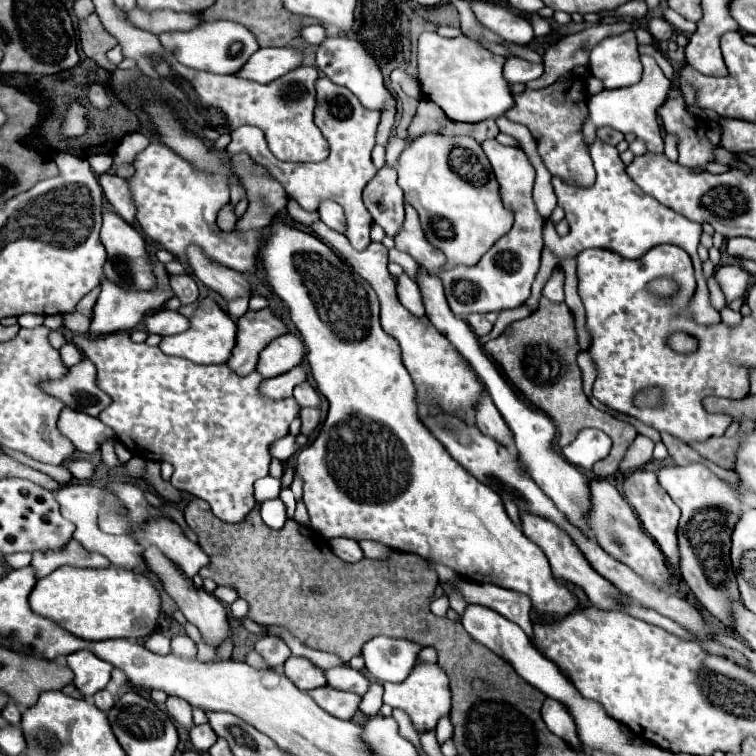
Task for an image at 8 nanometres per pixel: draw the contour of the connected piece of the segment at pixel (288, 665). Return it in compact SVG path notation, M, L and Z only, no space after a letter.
M290 657L284 663L284 675L302 691L310 691L316 687L326 685L326 677L322 669L316 669L316 665L312 665L312 661L308 661L306 657Z

